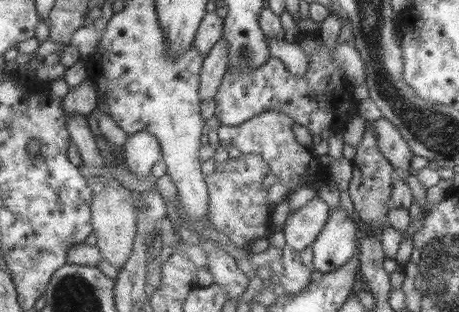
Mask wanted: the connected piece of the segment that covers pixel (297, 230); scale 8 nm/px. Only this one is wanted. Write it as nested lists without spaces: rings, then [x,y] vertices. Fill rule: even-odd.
[[[314,196],[302,207],[288,214],[282,230],[285,246],[298,254],[311,247],[328,218],[329,210],[320,198]]]

